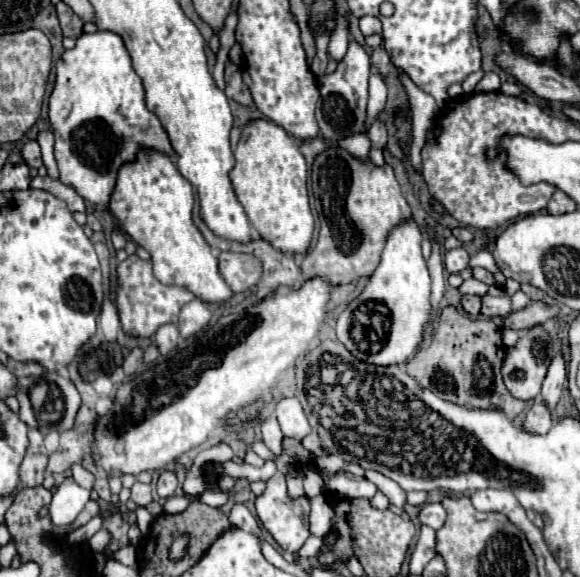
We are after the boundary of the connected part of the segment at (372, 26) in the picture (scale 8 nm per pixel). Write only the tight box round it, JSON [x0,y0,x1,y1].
[360,16,382,36]

